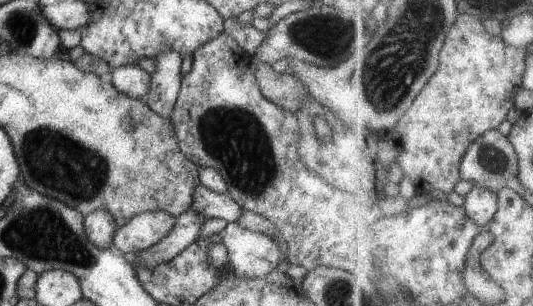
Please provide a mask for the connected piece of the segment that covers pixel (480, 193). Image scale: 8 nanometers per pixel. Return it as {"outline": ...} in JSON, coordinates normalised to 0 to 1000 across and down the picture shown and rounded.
{"outline":[[[891,605],[874,641],[872,686],[897,735],[914,735],[938,686],[936,631]]]}

